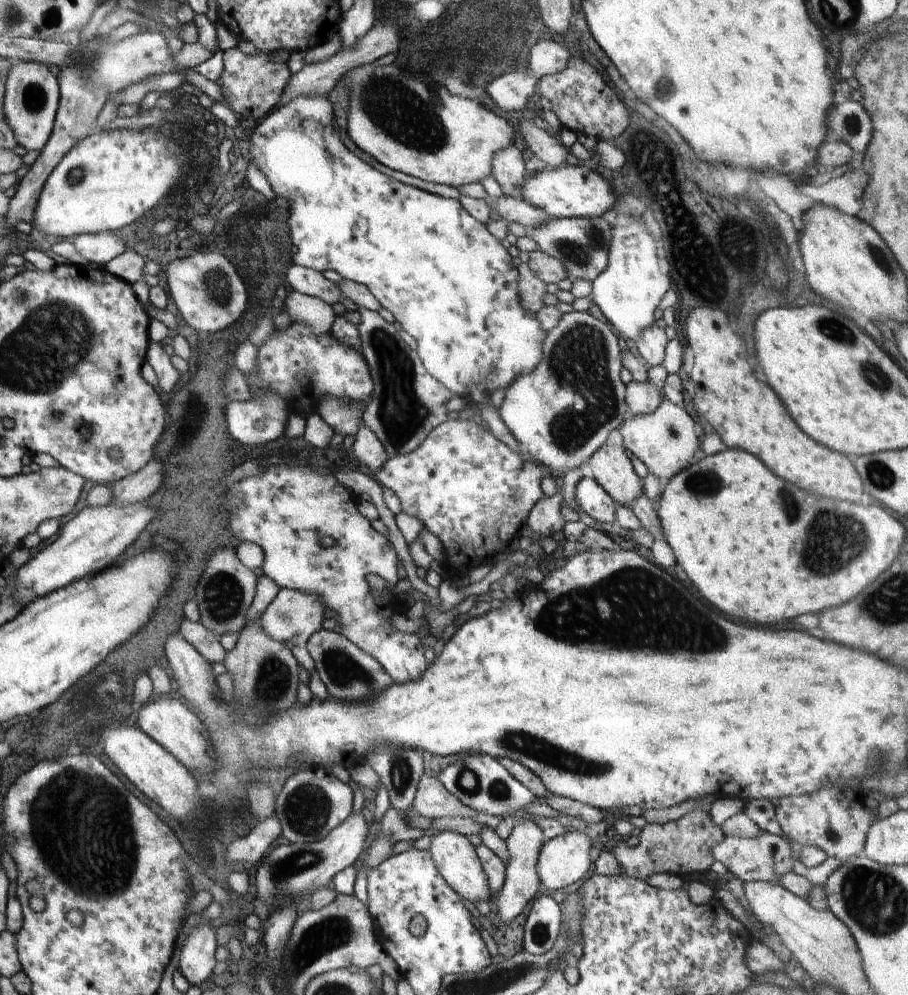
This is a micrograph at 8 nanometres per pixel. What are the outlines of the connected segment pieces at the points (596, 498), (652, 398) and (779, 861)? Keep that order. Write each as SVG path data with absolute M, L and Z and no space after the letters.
M589 474L583 477L577 485L576 501L579 509L588 516L601 522L614 522L617 503Z
M648 379L646 382L631 381L627 384L625 399L632 416L652 414L662 402L660 390Z
M763 831L756 838L724 837L720 844L712 848L712 854L715 860L728 868L730 874L740 878L744 883L762 881L780 884L782 876L793 873L794 853L790 847L784 836Z

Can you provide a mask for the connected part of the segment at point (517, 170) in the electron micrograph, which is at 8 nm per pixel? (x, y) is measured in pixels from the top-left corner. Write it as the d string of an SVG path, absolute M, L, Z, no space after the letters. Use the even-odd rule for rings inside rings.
M515 145L496 152L492 158L492 175L506 197L524 201L520 188L528 176L524 169L526 157L523 153Z

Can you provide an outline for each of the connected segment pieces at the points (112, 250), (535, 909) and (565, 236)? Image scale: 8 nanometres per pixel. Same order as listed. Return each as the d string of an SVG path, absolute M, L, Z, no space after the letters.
M107 232L92 233L76 236L73 246L78 254L89 260L90 263L96 262L105 266L110 260L126 251L131 240L132 237L124 242L120 236Z
M542 894L533 901L524 922L524 951L532 955L542 955L554 946L562 926L562 912L558 904L554 898Z
M605 217L554 218L554 220L548 220L548 224L540 228L533 228L528 236L536 242L538 250L556 258L566 268L568 277L572 281L592 282L608 266L612 228Z

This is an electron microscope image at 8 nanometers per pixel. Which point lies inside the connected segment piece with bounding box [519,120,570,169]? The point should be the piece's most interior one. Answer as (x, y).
(549, 148)

